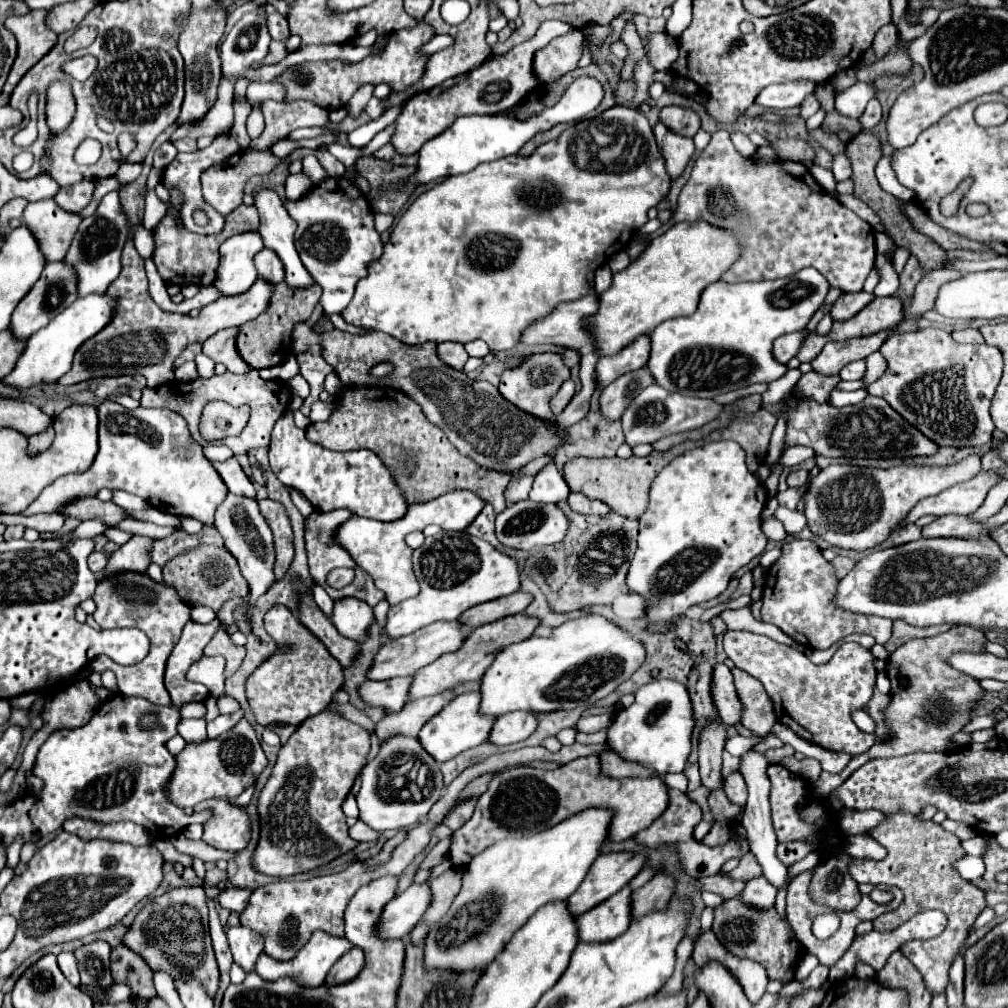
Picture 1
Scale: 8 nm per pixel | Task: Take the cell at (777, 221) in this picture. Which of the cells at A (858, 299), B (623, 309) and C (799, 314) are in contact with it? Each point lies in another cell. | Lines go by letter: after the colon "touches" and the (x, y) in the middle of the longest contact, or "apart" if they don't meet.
A: touches (852, 292)
B: touches (715, 226)
C: touches (782, 277)

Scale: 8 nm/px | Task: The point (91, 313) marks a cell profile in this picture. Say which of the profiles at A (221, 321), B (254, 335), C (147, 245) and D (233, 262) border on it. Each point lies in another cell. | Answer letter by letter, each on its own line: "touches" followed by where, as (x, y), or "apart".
A: touches (95, 335)
B: apart
C: apart
D: apart

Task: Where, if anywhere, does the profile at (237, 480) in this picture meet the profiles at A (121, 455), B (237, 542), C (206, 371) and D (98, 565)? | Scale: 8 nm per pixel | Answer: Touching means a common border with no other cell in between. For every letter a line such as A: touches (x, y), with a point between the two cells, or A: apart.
A: touches (219, 476)
B: touches (242, 495)
C: apart
D: apart

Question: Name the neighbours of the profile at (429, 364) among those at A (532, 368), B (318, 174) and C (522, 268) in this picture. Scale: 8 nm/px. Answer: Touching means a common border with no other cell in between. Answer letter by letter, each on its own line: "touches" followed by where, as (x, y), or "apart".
A: touches (521, 408)
B: apart
C: touches (404, 342)

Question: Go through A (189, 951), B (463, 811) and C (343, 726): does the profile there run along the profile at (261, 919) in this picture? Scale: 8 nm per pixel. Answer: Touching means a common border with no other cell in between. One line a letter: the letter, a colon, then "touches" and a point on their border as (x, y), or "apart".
A: apart
B: touches (446, 813)
C: touches (285, 877)

